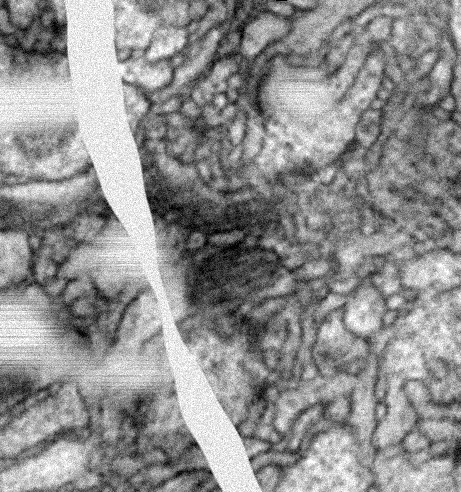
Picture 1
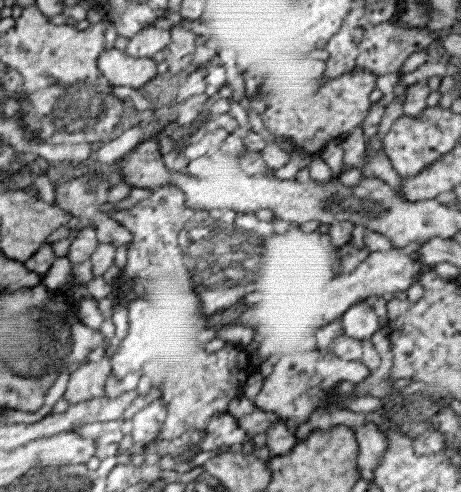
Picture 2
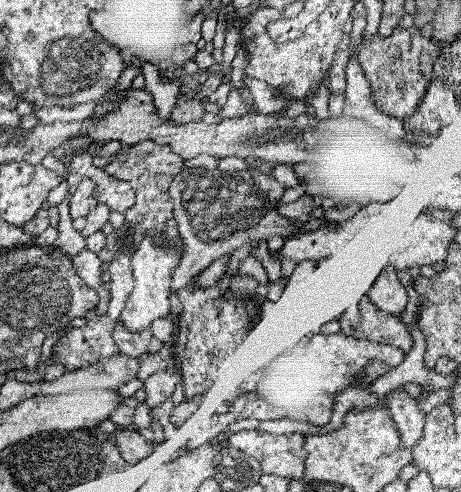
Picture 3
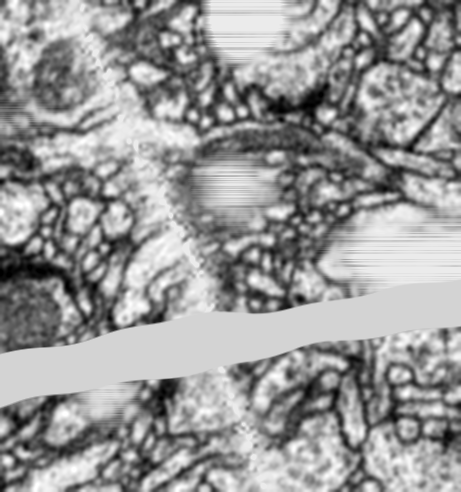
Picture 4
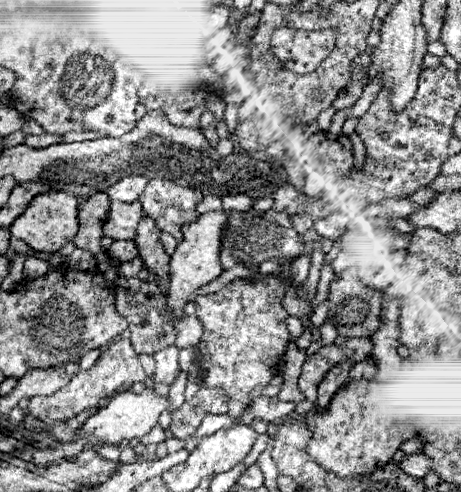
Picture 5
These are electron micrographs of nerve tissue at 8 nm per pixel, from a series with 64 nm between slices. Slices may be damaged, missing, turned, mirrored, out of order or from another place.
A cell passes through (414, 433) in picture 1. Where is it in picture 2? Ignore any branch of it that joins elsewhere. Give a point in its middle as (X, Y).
(430, 442)

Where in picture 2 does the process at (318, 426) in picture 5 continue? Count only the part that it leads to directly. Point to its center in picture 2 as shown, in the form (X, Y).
(320, 472)

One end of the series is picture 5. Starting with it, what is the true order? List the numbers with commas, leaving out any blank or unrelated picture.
5, 1, 4, 3, 2

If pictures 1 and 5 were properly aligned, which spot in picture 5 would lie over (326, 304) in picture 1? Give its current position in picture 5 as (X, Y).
(338, 264)

